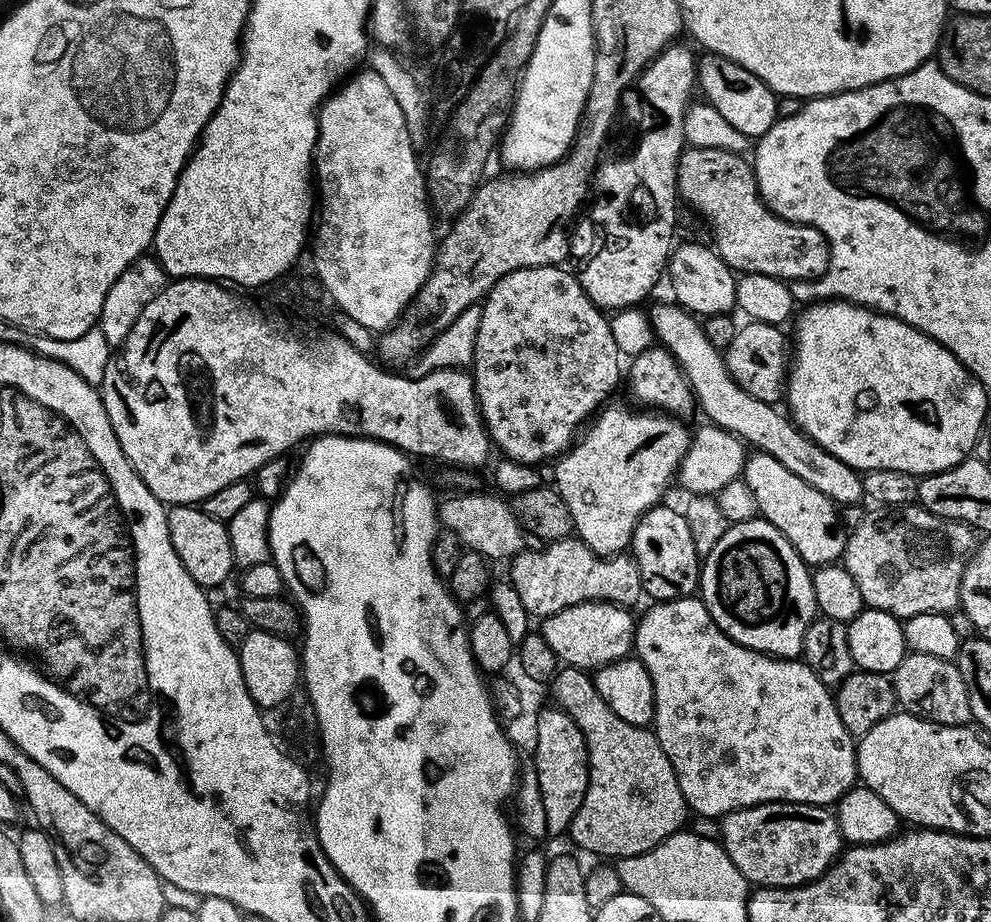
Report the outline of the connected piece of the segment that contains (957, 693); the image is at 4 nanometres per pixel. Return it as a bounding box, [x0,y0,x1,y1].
[890,652,973,728]

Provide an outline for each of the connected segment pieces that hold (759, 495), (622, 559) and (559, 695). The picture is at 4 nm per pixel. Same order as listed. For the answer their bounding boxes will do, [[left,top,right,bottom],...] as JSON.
[[742,451,846,566],[510,538,645,617],[550,667,690,858]]

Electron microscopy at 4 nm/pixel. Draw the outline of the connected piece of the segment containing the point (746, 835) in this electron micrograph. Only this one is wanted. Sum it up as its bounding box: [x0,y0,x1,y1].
[719,804,846,888]

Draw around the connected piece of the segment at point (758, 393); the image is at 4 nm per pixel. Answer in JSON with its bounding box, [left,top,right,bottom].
[723,322,790,405]

